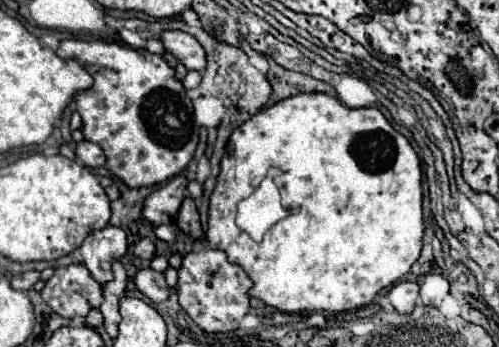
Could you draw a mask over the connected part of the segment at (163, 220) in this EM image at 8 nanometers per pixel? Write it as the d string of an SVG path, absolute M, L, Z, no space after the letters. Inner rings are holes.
M183 175L169 179L149 197L145 197L141 217L149 221L153 227L173 225L177 221L181 201L185 199L185 187L187 187L187 179Z

